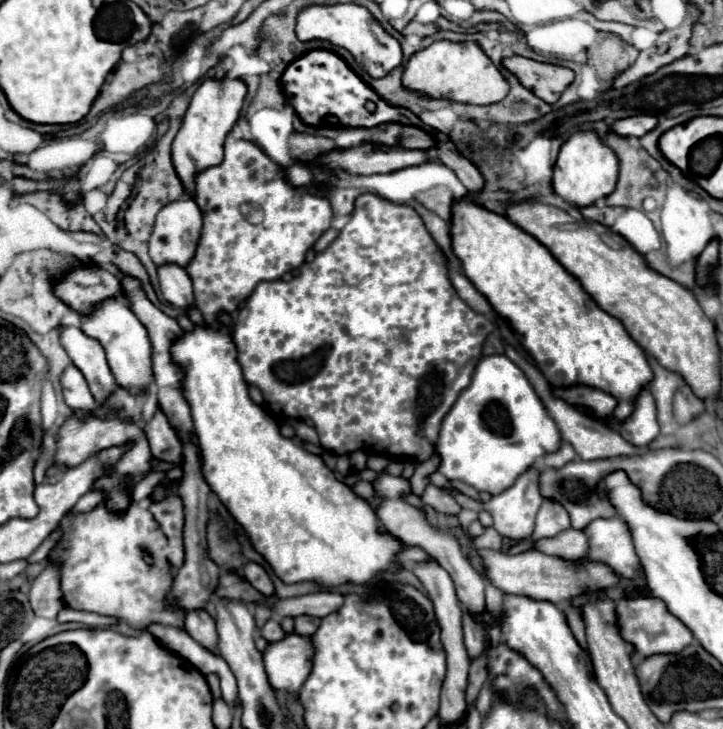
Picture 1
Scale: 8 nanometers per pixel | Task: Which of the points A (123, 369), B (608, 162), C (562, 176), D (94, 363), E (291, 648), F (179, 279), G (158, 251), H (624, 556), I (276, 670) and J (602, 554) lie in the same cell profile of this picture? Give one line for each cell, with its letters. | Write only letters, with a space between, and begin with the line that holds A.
A
B C
D
E I
F
G
H J

